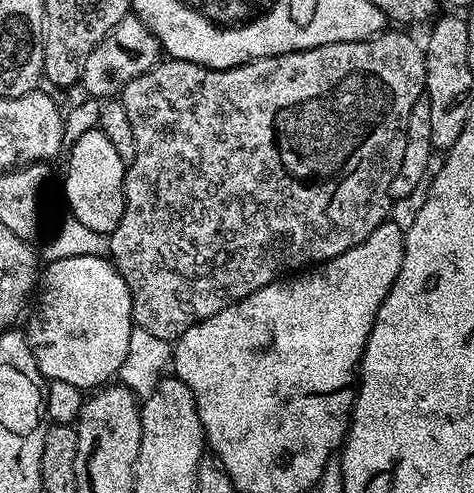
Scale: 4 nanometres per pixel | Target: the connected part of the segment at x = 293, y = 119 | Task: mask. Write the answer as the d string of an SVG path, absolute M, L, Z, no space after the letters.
M387 29L382 34L374 35L371 39L365 39L364 41L329 43L328 45L320 45L312 49L284 53L276 57L260 57L259 59L248 61L244 65L236 65L228 69L212 69L204 65L196 65L192 61L167 58L165 61L160 61L148 73L144 73L132 81L128 81L128 85L122 91L120 98L124 105L124 110L128 112L128 121L132 124L132 133L136 137L136 157L126 168L126 212L124 213L124 217L120 217L120 225L116 225L114 232L108 236L110 240L108 255L128 285L128 293L132 297L132 313L134 314L134 321L137 327L144 329L148 333L152 333L152 337L160 337L167 341L177 340L178 336L184 334L192 325L196 325L200 321L204 321L208 317L220 313L228 305L239 303L244 297L256 293L256 289L264 289L264 285L283 278L287 273L294 273L299 269L309 268L311 265L321 265L330 259L340 257L340 253L344 253L348 249L360 245L360 241L367 239L381 223L387 222L392 202L390 198L390 186L400 169L400 165L404 161L408 113L412 113L412 105L416 105L416 101L423 98L426 89L426 53L423 44L419 40L417 43L412 36L405 35L402 32L405 30L394 30L398 31Z

